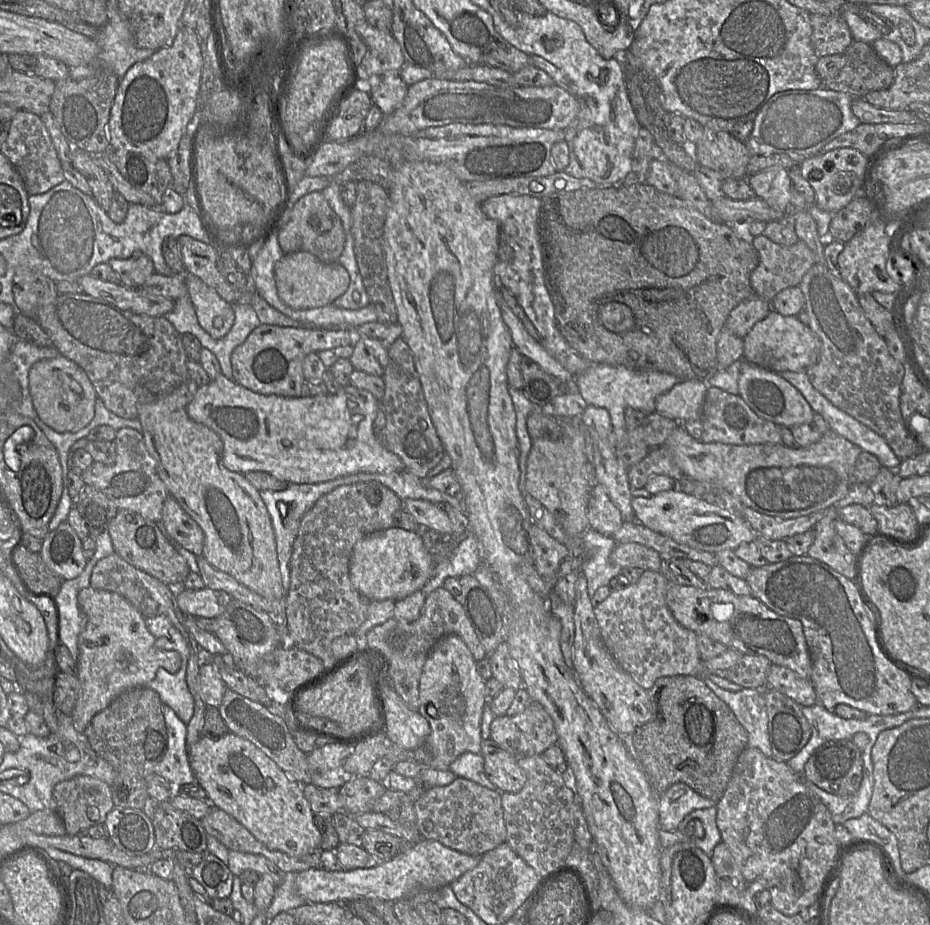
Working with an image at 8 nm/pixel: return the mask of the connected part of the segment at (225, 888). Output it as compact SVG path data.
M206 851L191 876L205 889L211 899L229 898L234 875L220 859Z

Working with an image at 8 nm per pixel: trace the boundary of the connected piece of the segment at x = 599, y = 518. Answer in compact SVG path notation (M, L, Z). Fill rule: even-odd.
M598 482L590 491L586 516L589 528L603 536L611 536L624 523L620 511L612 503L604 487Z

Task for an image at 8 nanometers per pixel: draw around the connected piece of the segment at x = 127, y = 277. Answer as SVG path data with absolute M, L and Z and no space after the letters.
M135 251L126 259L111 258L108 264L119 274L121 283L128 287L141 287L155 272L152 259L141 251Z

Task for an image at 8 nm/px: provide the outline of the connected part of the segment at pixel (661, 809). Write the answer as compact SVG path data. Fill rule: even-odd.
M684 783L671 785L658 795L658 825L667 832L675 831L692 811L716 807L717 802L706 799Z

